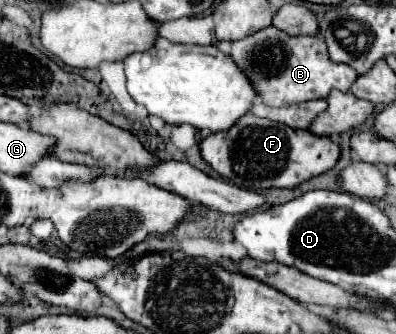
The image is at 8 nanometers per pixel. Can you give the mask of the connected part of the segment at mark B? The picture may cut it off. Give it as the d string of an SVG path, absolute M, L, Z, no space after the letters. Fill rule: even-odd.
M275 26L233 42L231 58L249 76L259 98L267 106L291 106L315 98L327 98L331 90L349 92L351 84L359 78L351 66L331 62L321 36L289 36Z

